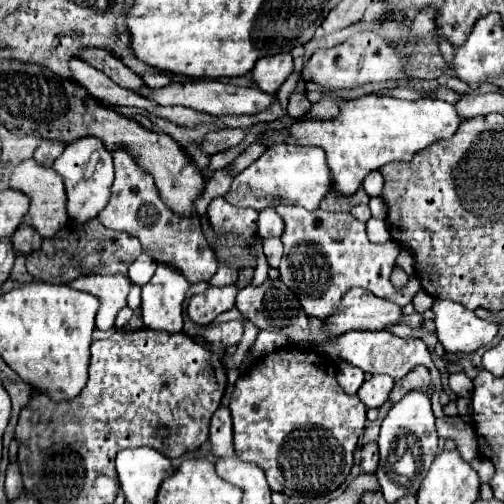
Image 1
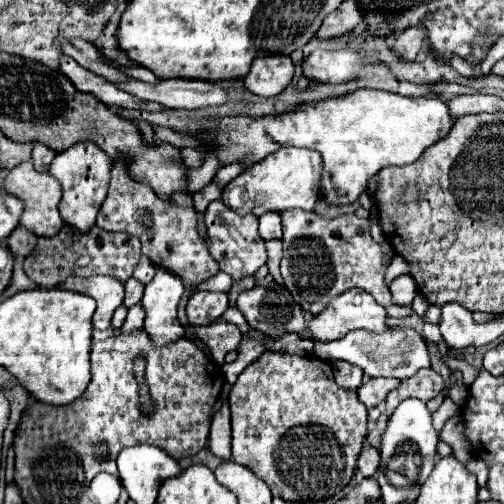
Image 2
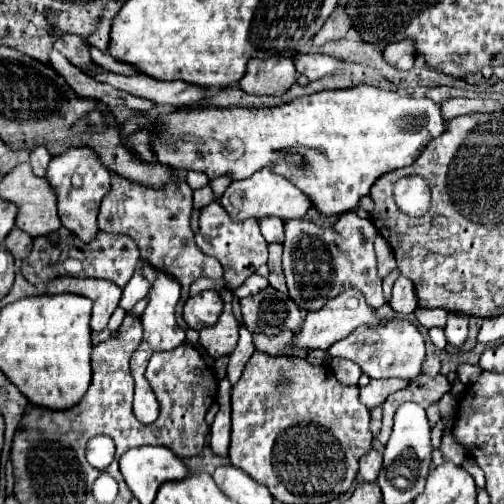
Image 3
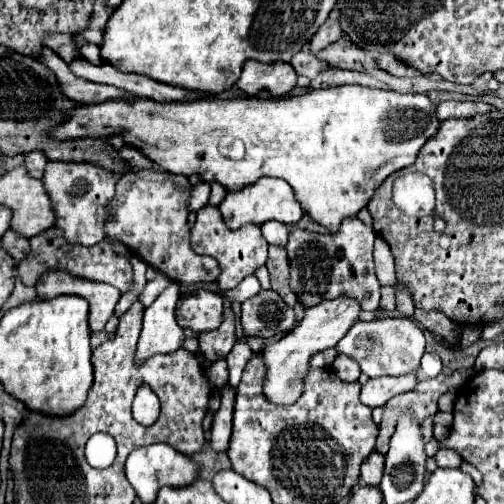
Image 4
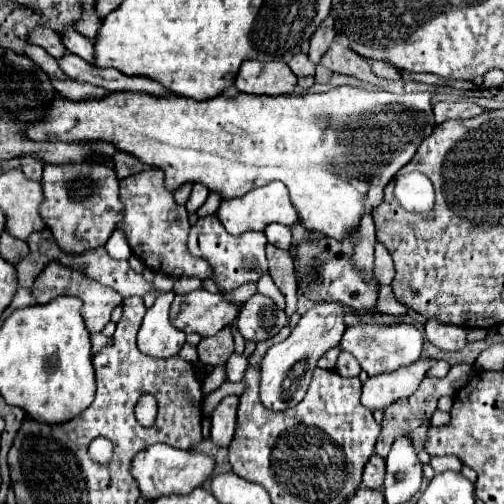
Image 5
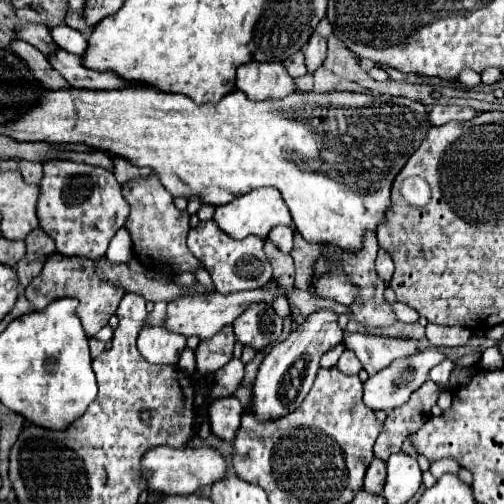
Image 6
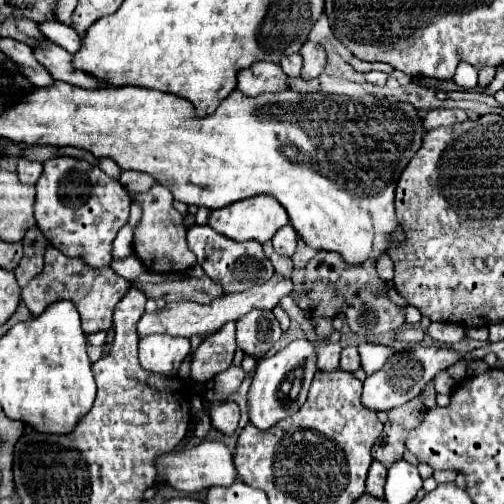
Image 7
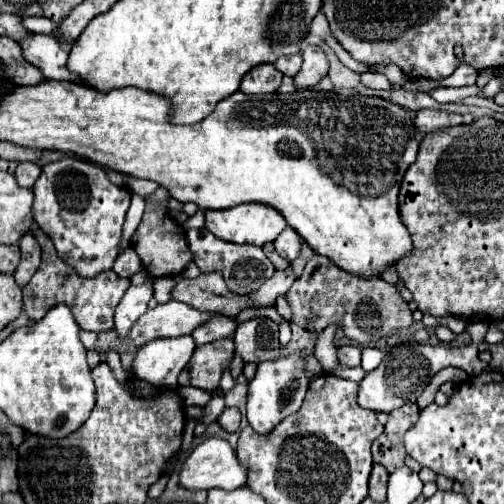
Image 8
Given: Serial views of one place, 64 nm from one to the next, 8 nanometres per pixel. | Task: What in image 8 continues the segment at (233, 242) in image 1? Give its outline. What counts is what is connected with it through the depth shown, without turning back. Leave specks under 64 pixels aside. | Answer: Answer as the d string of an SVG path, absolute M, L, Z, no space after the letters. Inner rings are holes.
M206 228L188 230L186 236L188 236L188 248L192 252L192 260L196 262L200 272L216 272L216 270L222 272L228 290L232 290L236 294L256 292L274 274L274 266L262 252L262 248L256 248L252 244L244 244L244 246L242 244L226 244L224 240L208 234Z

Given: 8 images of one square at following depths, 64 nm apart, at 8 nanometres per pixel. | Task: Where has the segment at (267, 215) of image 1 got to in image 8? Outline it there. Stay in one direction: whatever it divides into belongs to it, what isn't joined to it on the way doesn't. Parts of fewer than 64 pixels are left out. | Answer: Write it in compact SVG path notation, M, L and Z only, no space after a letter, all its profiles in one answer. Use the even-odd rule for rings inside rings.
M290 226L284 228L284 232L274 240L274 246L276 246L276 252L286 258L288 262L296 260L296 256L300 254L300 248L302 248L302 238L298 236L296 230L292 230Z

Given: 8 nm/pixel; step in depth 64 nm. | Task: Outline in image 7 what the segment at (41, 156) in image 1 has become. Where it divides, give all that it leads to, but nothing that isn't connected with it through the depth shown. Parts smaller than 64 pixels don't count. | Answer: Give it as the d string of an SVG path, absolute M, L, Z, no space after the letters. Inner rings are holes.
M20 158L18 160L18 180L22 184L36 184L38 178L42 176L42 164L40 162L32 162L32 160L26 160L26 158Z

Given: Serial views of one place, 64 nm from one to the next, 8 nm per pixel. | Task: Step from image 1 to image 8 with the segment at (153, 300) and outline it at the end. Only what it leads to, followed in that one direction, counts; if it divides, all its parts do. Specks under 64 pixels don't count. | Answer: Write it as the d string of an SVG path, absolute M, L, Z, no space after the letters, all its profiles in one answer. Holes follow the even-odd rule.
M164 338L140 348L132 362L132 376L156 388L176 388L178 374L194 354L194 338Z

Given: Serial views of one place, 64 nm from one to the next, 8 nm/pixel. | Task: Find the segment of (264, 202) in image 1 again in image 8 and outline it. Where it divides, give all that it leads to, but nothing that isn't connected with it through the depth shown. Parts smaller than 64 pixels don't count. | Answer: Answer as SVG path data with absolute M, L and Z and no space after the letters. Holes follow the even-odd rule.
M240 204L226 210L206 210L204 218L206 218L204 228L208 232L212 232L220 240L234 242L234 244L264 246L266 242L274 242L276 236L286 228L286 220L280 216L280 212L260 204Z

